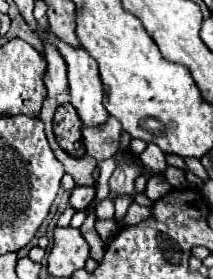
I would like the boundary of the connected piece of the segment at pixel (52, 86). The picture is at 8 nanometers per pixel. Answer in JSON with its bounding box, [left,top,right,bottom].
[44,45,68,99]

